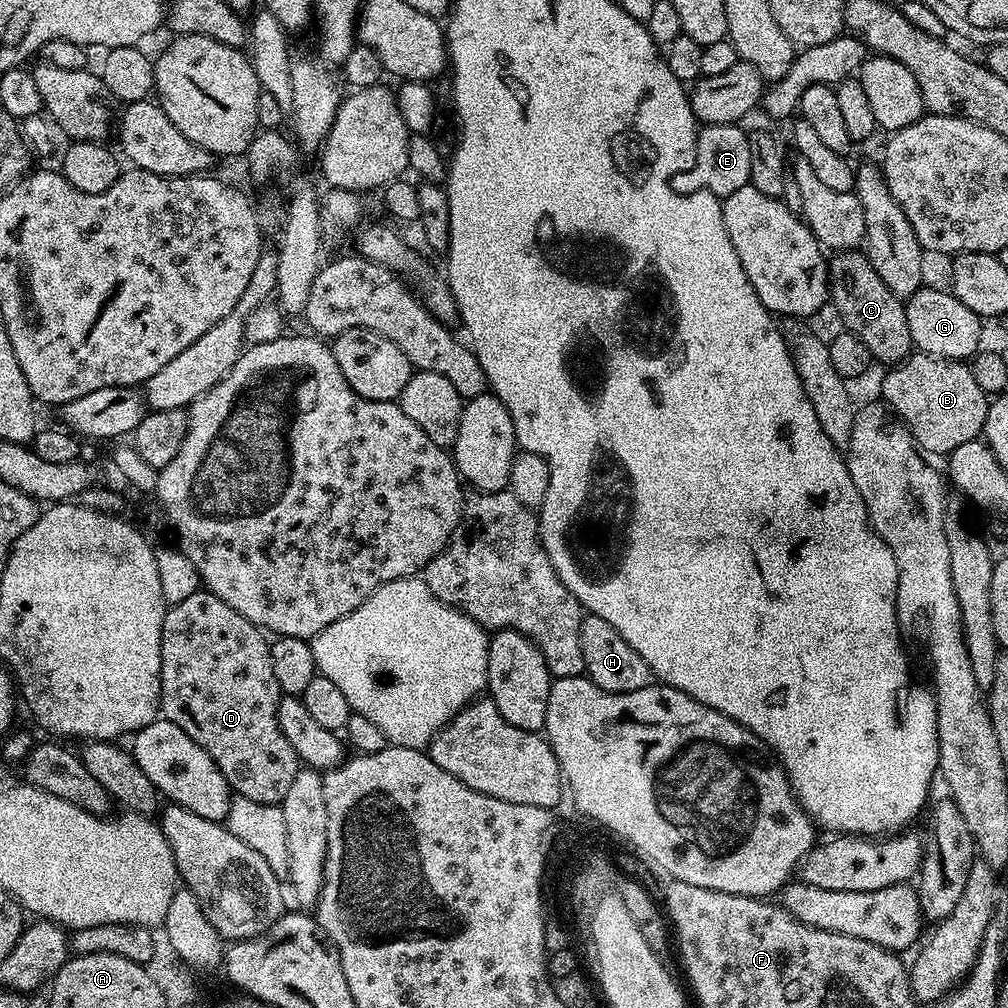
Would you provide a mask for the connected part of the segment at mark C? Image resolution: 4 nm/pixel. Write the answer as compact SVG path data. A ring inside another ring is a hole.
M863 251L836 252L833 257L828 265L830 304L840 311L843 327L866 342L866 350L870 350L873 361L888 364L884 366L903 364L914 352L910 326L906 326L905 301L878 278L878 270L870 266Z

